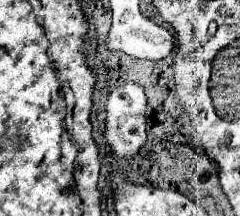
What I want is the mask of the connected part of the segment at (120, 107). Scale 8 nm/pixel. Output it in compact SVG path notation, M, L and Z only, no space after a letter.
M123 83L121 87L113 89L107 99L107 118L105 137L111 145L111 151L117 159L131 159L139 153L139 149L147 140L146 108L147 99L144 88L139 83Z

